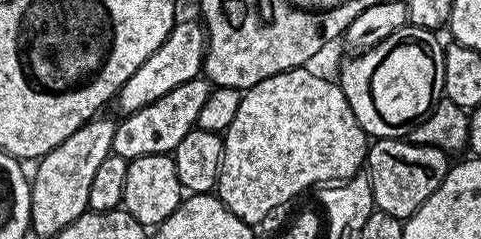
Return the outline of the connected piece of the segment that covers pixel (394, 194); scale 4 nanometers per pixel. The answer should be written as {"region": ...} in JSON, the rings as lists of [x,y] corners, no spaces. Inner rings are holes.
{"region":[[[377,138],[367,147],[365,176],[371,181],[375,208],[389,216],[406,220],[437,192],[449,169],[448,155],[432,146],[419,146],[401,138]]]}

